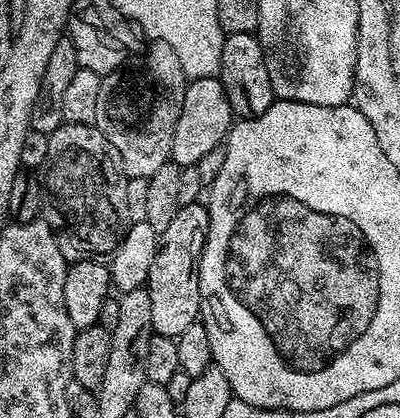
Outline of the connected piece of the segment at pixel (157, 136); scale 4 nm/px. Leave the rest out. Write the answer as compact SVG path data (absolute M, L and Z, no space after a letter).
M152 41L150 45L151 47L146 47L145 50L148 58L146 63L147 68L151 70L151 82L157 80L155 94L159 94L159 110L155 110L155 114L151 114L151 118L147 118L147 126L131 126L131 130L115 130L115 78L112 74L102 75L101 92L97 96L97 116L94 125L98 126L99 131L107 137L109 144L113 144L113 148L117 148L117 152L121 156L123 173L128 178L149 179L153 176L153 172L157 172L157 168L161 168L161 164L169 161L173 144L173 128L177 128L177 116L181 116L181 104L185 104L185 88L189 81L181 68L181 60L177 60L177 52L173 52L173 48L169 48L169 44Z

